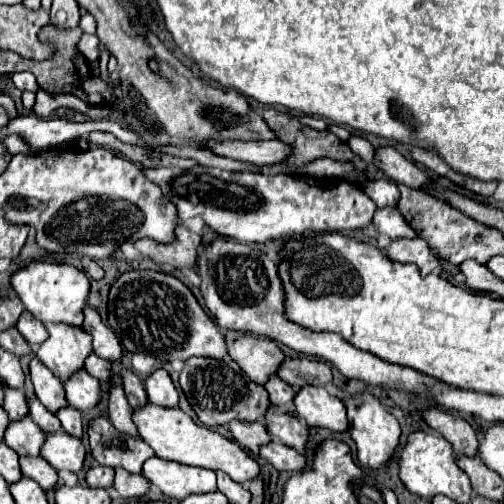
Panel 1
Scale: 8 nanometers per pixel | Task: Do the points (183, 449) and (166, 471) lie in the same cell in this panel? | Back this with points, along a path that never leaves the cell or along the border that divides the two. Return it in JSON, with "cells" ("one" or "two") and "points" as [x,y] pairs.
{"cells":"two","points":[[155,456],[158,456],[163,460],[180,462],[184,465],[208,468],[209,470],[216,471]]}

